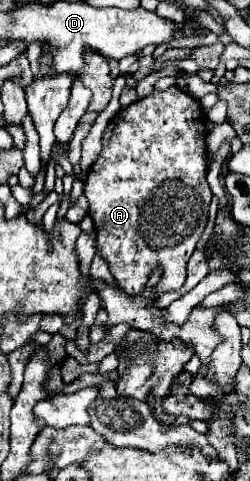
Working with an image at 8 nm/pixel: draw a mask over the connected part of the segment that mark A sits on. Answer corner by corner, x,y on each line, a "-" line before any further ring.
179,86
155,90
151,96
123,108
103,132
103,150
85,178
89,216
95,222
97,252
107,260
119,288
129,296
143,294
155,268
163,268
155,296
181,290
187,278
187,262
199,242
213,192
207,184
207,114
201,102

